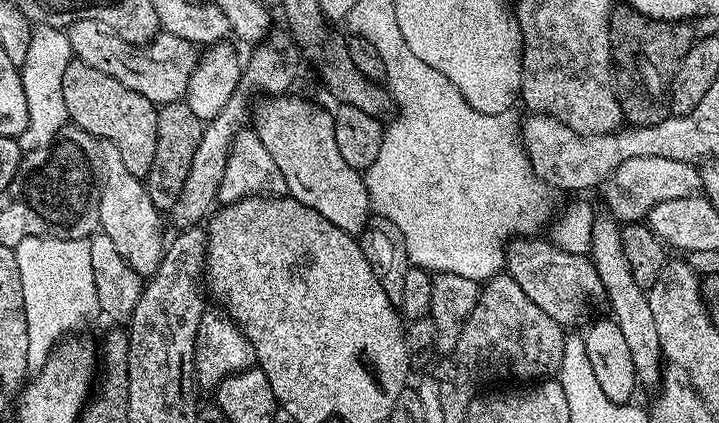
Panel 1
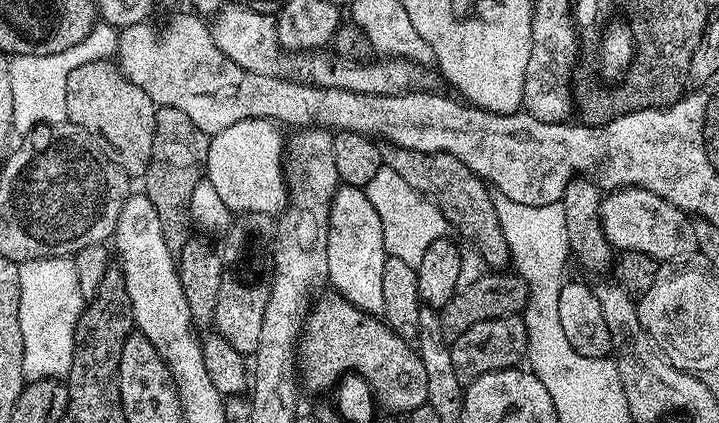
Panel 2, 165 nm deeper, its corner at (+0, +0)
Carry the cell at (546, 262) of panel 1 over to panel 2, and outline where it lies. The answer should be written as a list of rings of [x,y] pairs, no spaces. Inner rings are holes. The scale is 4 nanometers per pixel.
[[[395,146],[383,151],[382,160],[385,167],[405,179],[411,189],[434,200],[449,227],[453,231],[458,230],[478,248],[477,255],[487,269],[503,271],[511,263],[509,243],[502,233],[501,223],[498,222],[497,208],[492,200],[493,193],[465,163],[445,152],[425,153]]]

